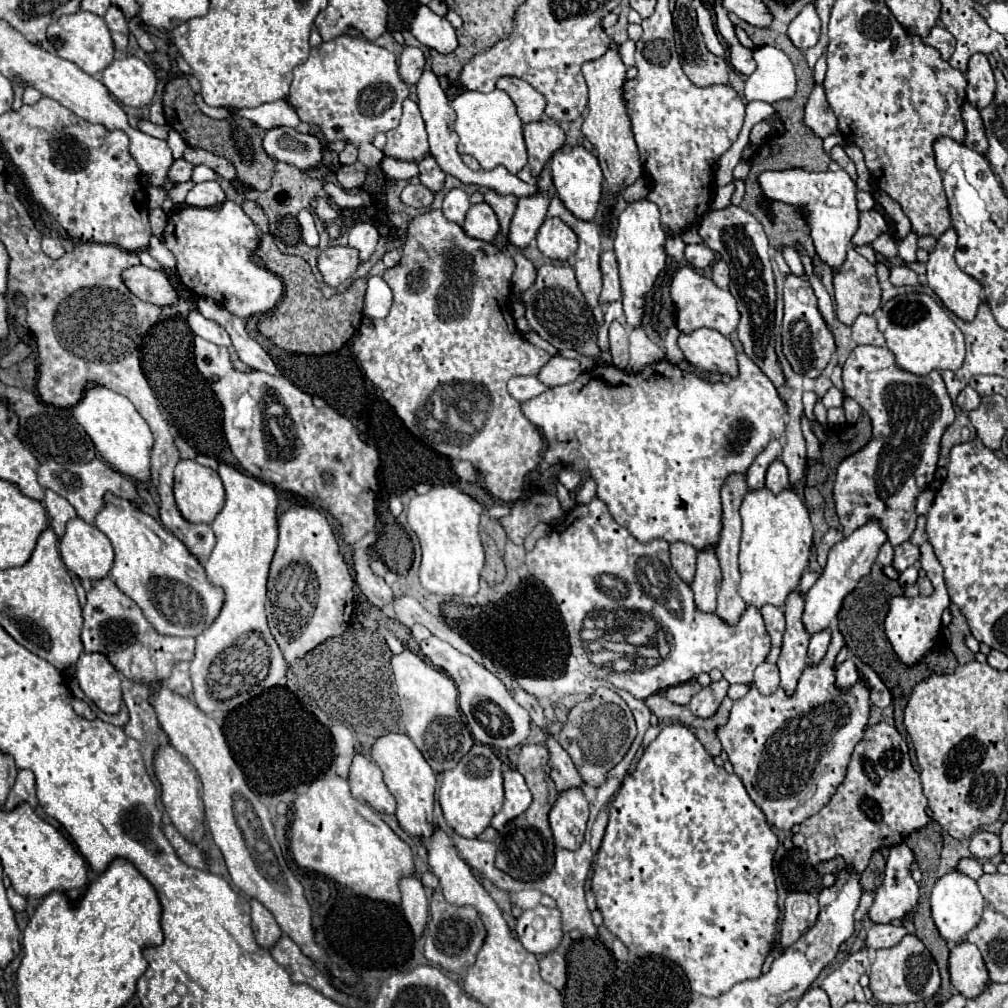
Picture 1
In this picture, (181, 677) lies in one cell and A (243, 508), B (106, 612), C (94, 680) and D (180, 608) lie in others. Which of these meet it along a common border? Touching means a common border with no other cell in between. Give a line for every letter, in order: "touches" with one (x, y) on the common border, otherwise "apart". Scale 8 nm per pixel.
A: touches (190, 677)
B: touches (173, 666)
C: apart
D: apart

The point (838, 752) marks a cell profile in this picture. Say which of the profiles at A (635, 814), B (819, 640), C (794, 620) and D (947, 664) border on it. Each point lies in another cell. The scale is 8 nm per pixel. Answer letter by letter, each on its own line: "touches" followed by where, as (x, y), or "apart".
A: touches (752, 799)
B: touches (825, 652)
C: touches (796, 685)
D: touches (841, 635)

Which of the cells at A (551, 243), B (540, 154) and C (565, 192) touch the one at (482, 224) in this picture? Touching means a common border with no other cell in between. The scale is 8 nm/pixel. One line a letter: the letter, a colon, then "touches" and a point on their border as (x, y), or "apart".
A: apart
B: apart
C: apart

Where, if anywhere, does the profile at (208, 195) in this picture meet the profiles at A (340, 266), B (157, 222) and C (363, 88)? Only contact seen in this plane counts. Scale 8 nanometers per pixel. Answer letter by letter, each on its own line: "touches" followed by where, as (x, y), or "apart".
A: apart
B: apart
C: apart

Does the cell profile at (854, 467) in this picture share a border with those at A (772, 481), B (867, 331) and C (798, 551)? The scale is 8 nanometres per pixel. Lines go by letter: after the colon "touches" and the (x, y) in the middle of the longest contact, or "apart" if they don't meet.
A: apart
B: touches (871, 345)
C: apart

